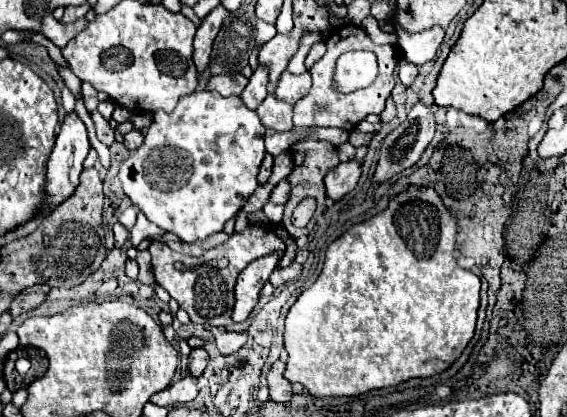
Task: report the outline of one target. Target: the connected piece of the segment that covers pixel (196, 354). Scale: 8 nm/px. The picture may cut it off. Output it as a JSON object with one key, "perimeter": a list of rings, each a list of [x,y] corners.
{"perimeter":[[[203,347],[193,349],[193,351],[191,351],[191,355],[189,355],[189,375],[199,377],[199,375],[203,373],[203,369],[205,369],[207,361],[209,361],[209,355],[207,355],[207,351],[205,351]]]}

